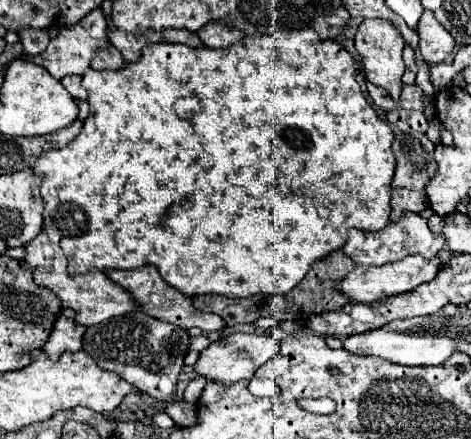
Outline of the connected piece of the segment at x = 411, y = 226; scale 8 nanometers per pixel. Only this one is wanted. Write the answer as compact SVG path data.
M405 211L397 221L389 223L381 231L361 231L361 229L349 229L349 239L343 245L343 251L347 257L351 257L357 265L385 265L395 259L403 259L407 255L423 255L431 259L441 251L445 245L445 239L441 235L435 235L429 227L429 221L423 219L419 213Z

